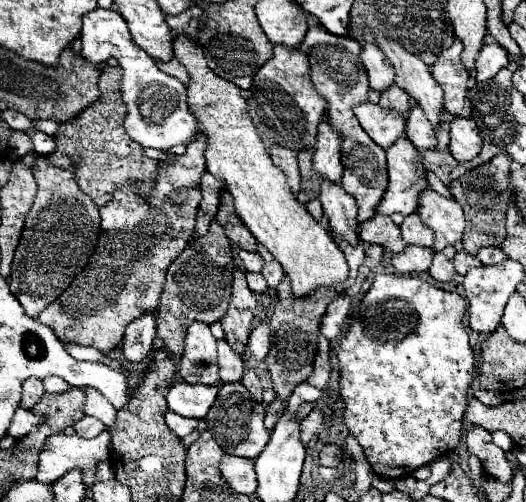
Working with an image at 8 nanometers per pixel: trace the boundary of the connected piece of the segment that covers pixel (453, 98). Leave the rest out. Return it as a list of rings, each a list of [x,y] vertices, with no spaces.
[[[454,41],[450,49],[438,55],[436,63],[432,65],[432,75],[438,85],[444,89],[444,111],[450,115],[460,115],[466,101],[468,91],[468,71],[460,63],[462,43]]]

